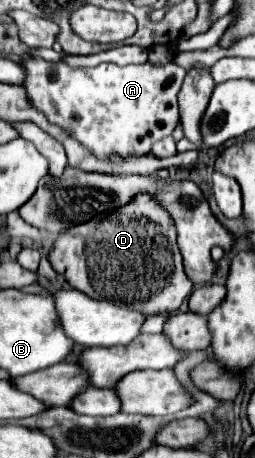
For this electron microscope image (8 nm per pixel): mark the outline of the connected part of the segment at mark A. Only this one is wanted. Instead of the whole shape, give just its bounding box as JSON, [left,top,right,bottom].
[22,56,186,162]

